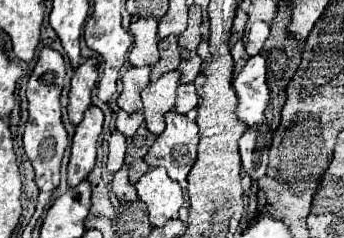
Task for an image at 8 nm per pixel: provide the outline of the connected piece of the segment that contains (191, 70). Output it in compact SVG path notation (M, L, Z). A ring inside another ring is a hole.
M183 50L183 52L181 52L181 64L179 64L181 84L193 82L193 80L197 78L197 74L201 72L201 64L203 64L203 60L199 58L199 54L197 54L197 52Z

